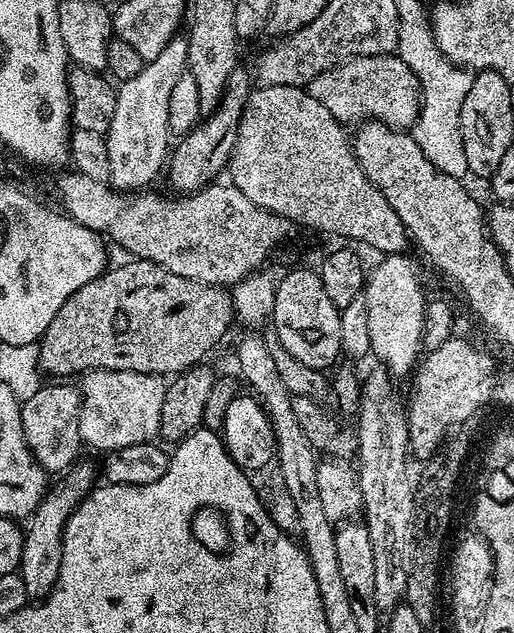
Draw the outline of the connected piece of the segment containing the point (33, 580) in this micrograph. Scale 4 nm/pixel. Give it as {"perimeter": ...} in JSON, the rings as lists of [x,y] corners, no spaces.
{"perimeter":[[[77,462],[59,477],[56,485],[49,487],[44,497],[35,505],[36,513],[32,521],[26,524],[22,558],[19,574],[26,582],[29,597],[43,598],[49,596],[52,587],[58,582],[58,570],[62,570],[62,550],[64,549],[64,527],[74,514],[76,507],[86,499],[98,480],[98,472],[85,462]]]}

